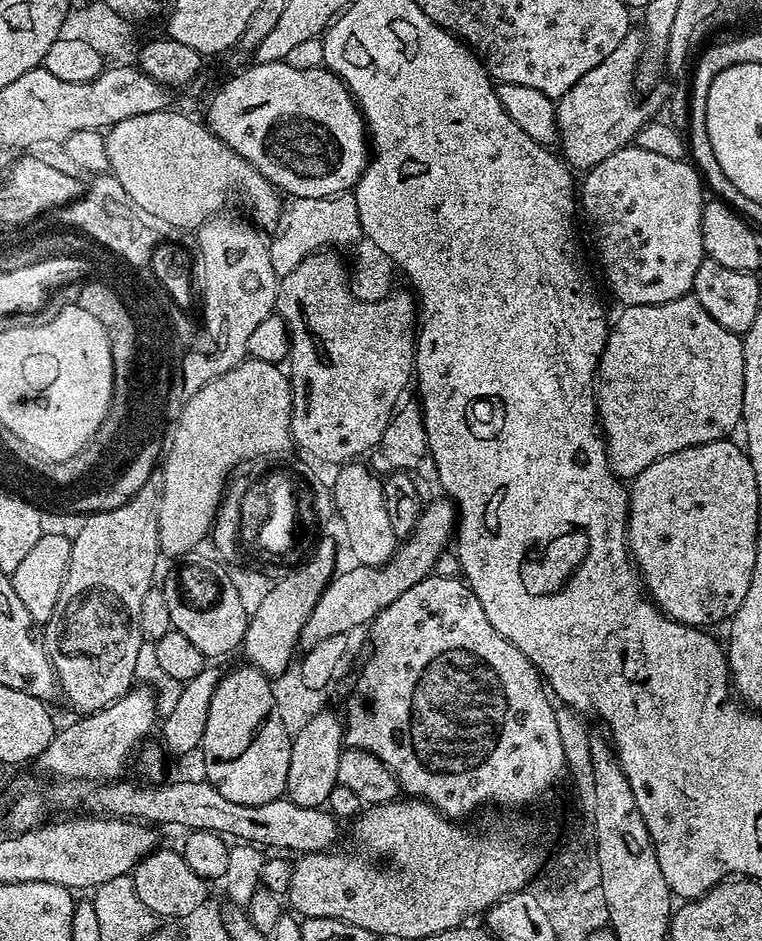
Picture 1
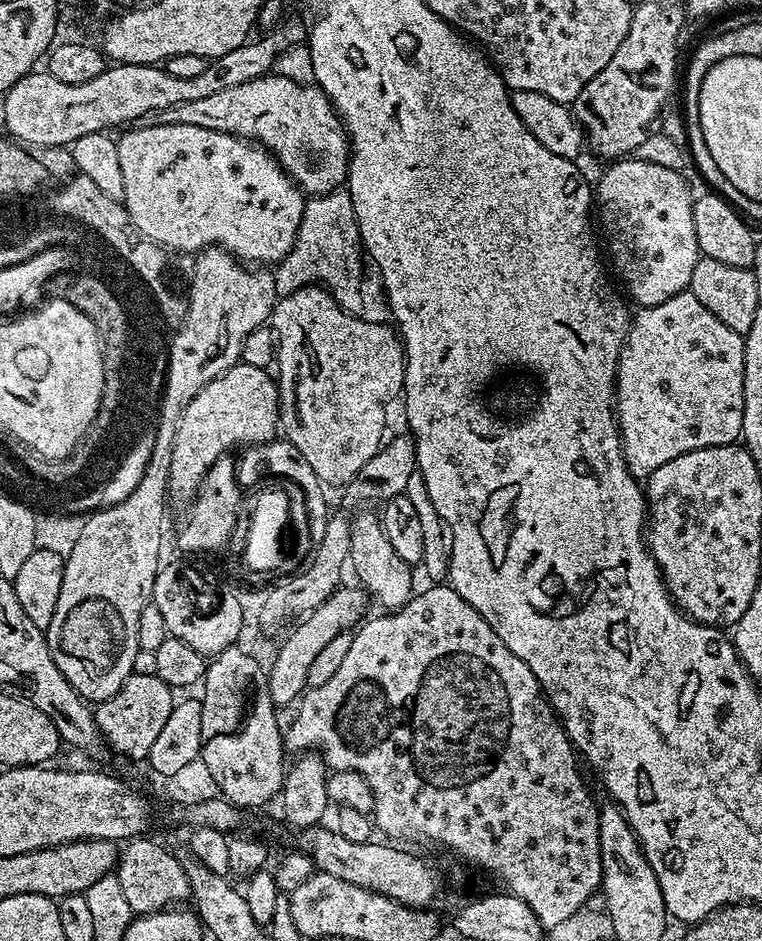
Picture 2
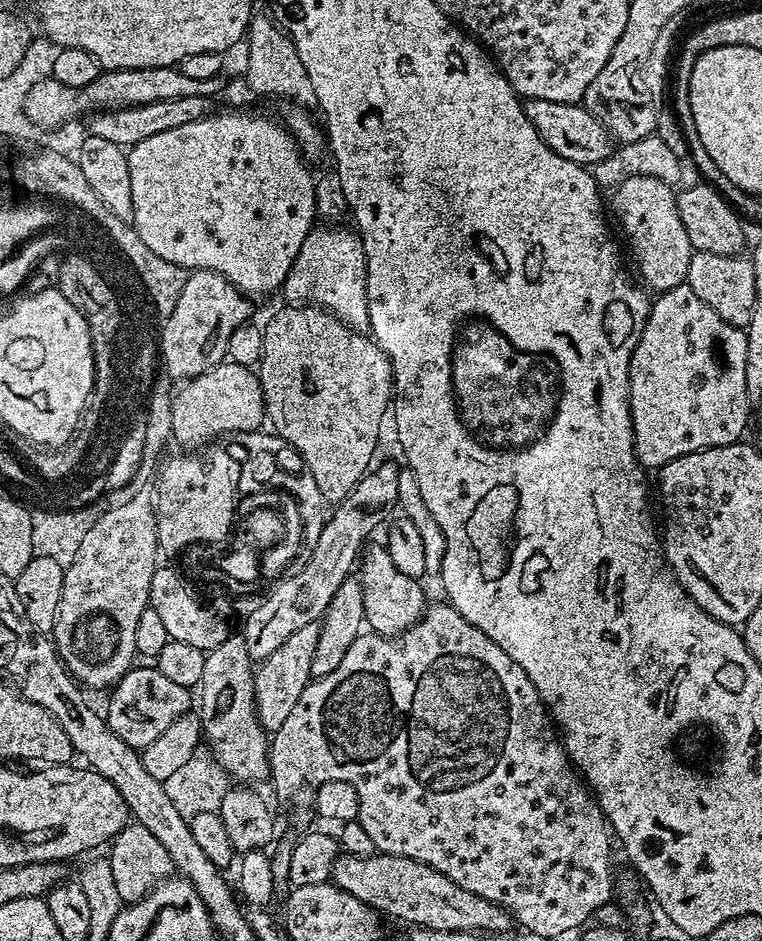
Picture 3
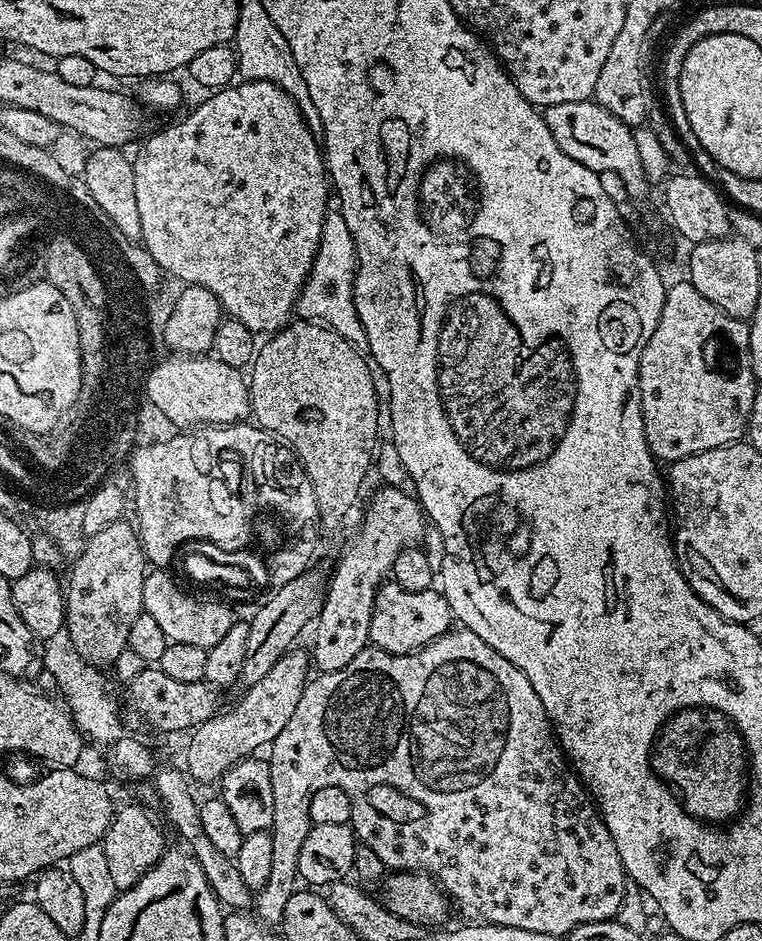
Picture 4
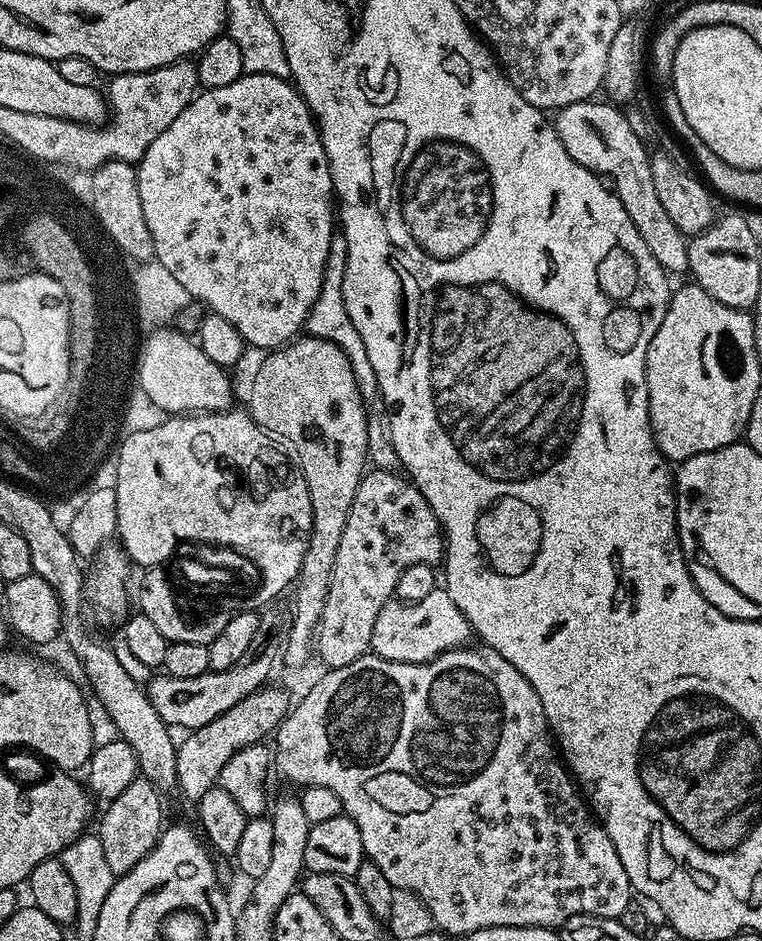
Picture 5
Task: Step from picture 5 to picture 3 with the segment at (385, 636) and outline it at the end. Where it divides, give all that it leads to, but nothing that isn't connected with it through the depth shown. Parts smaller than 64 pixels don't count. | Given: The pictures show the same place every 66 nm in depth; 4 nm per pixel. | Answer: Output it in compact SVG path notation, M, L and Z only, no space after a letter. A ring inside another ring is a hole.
M387 547L371 548L363 553L358 564L358 579L364 591L364 619L367 627L378 636L399 636L419 622L426 611L424 592L420 589L422 584L420 580L402 574L402 570L390 562Z

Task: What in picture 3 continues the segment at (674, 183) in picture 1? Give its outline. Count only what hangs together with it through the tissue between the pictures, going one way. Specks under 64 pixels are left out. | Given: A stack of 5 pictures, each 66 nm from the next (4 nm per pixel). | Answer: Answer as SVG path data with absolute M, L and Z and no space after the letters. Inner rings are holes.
M626 176L617 183L611 196L611 211L612 208L616 211L616 220L628 239L628 248L640 267L639 279L656 294L685 283L694 249L678 212L673 185L649 176Z

